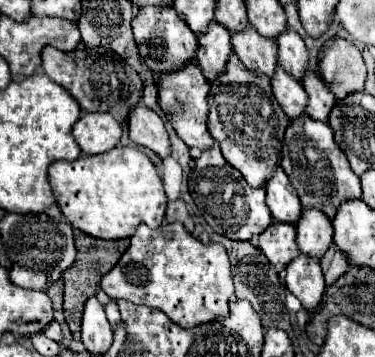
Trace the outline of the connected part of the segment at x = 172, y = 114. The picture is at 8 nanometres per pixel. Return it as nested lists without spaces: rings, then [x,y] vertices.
[[[194,60],[174,72],[158,74],[158,104],[160,104],[162,112],[166,114],[168,122],[176,130],[176,134],[186,142],[186,146],[196,146],[198,150],[208,150],[214,144],[214,138],[210,136],[210,132],[206,128],[208,92],[210,92],[210,84]]]

